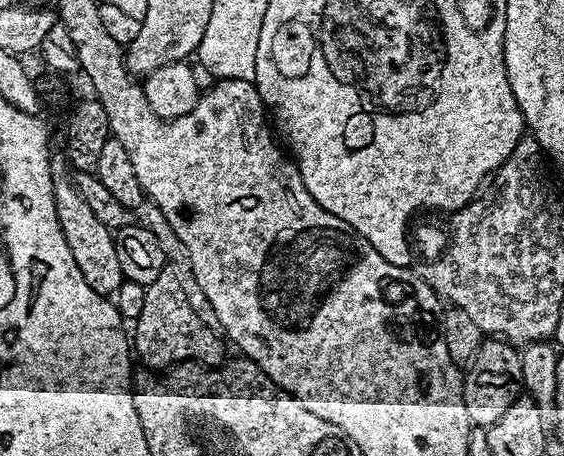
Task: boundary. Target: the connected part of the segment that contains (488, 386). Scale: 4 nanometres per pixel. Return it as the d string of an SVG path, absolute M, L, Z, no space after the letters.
M503 338L481 339L480 348L465 372L462 376L462 389L466 414L477 429L487 430L522 395L524 379L520 352Z

